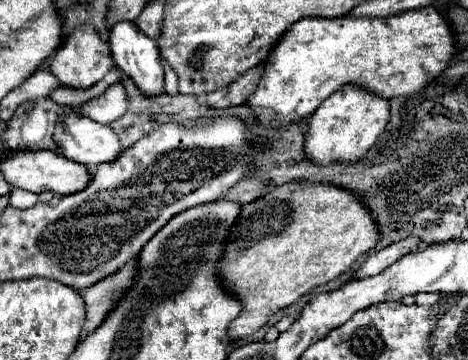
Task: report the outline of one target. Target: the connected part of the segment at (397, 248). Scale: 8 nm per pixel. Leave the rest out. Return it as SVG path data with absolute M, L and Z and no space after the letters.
M406 238L404 242L394 242L374 254L370 254L370 258L354 272L354 280L362 280L368 276L376 276L380 274L384 268L388 268L390 264L394 264L398 258L410 254L414 248L420 246L420 238Z

